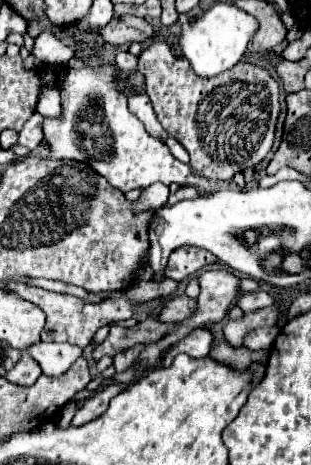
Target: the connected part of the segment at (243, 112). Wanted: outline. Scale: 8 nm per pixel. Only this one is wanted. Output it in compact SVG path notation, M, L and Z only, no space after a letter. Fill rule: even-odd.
M154 40L142 54L138 70L146 76L146 94L154 106L154 112L168 132L176 138L190 154L190 168L210 180L230 180L236 172L244 172L250 166L260 164L274 142L276 118L280 112L278 102L278 84L276 80L260 66L250 62L238 62L224 74L202 78L194 74L190 62L184 56L176 56L172 46L164 40Z

